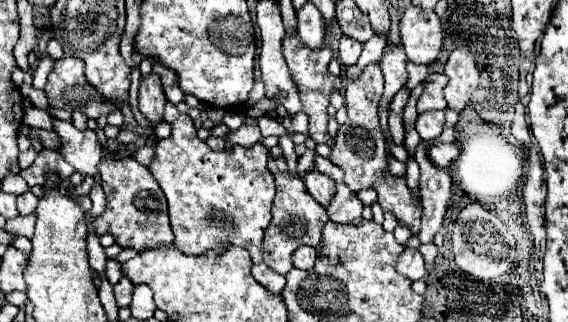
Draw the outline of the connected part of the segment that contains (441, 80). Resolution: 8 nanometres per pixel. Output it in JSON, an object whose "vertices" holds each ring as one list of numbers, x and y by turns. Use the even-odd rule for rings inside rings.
{"vertices":[[430,73,424,81,424,91,418,99,418,113,430,111,430,109,446,109,444,99,444,87,448,83,448,77,444,73]]}

